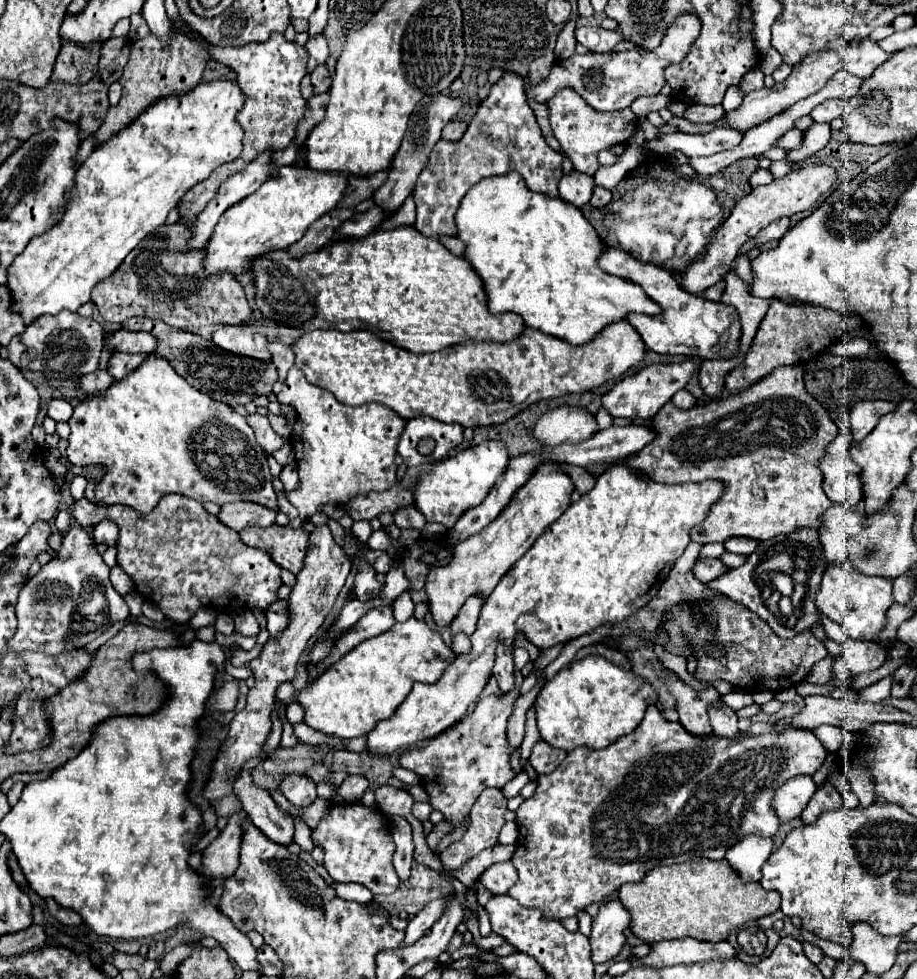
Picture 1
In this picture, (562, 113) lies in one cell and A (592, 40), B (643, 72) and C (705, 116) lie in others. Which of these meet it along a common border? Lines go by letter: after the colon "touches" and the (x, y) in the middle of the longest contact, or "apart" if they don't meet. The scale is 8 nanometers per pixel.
A: apart
B: touches (585, 101)
C: apart

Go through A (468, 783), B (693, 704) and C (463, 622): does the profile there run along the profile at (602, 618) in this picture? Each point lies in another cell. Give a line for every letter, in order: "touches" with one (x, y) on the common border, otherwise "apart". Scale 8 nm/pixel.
A: touches (447, 728)
B: apart
C: touches (477, 617)

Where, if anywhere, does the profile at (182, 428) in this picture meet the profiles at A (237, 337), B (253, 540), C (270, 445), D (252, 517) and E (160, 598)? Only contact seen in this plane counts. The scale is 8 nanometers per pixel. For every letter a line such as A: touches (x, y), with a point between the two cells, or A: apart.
A: apart
B: apart
C: touches (254, 436)
D: touches (251, 502)
E: touches (157, 503)

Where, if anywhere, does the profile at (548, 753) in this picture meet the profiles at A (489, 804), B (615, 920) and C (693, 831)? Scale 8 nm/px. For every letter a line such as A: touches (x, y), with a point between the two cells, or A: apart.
A: apart
B: apart
C: touches (556, 768)

